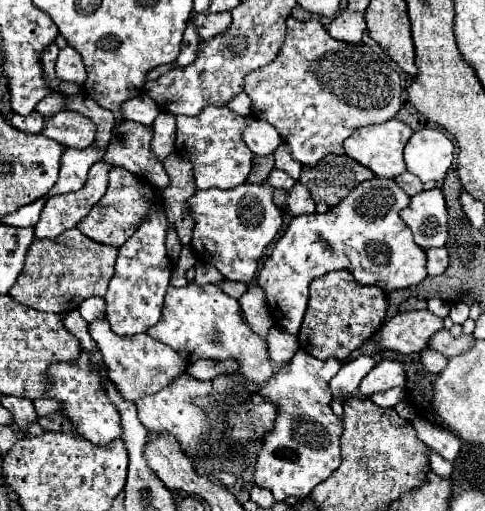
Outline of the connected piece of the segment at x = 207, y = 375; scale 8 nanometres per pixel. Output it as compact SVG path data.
M199 360L187 368L187 372L197 380L211 380L223 372L235 374L235 364L211 364L211 360Z

